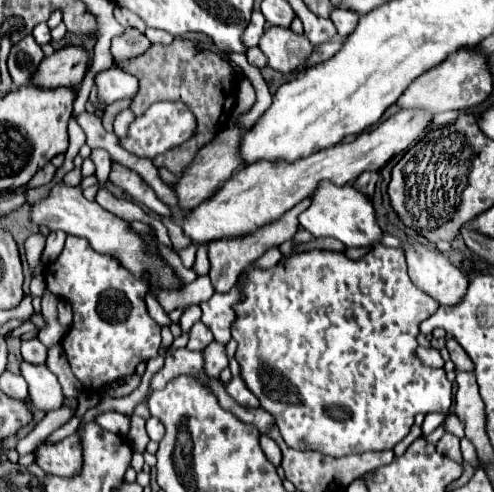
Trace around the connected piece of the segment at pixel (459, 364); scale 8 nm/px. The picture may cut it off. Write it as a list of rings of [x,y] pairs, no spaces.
[[[448,339],[446,349],[456,365],[456,371],[474,371],[474,363],[470,363],[470,357],[466,355],[466,351],[462,351],[462,347],[454,339]]]

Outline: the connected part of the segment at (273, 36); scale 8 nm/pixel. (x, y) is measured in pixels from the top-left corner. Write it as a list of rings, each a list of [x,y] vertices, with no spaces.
[[[266,27],[260,45],[258,45],[264,55],[268,57],[268,65],[280,73],[290,73],[290,71],[300,71],[302,63],[306,61],[306,55],[312,53],[312,43],[302,35],[292,33],[292,29],[284,29],[284,27]]]

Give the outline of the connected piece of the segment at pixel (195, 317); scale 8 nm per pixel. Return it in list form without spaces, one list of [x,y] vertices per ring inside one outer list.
[[[192,305],[184,309],[178,325],[183,332],[188,332],[197,321],[200,321],[202,311],[198,305]]]

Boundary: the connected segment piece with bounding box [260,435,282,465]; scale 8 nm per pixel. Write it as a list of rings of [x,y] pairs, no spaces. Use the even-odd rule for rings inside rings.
[[[262,435],[260,437],[260,445],[262,445],[262,449],[266,451],[266,457],[272,461],[272,463],[278,463],[280,465],[280,447],[270,439],[270,437],[266,437],[266,435]]]

